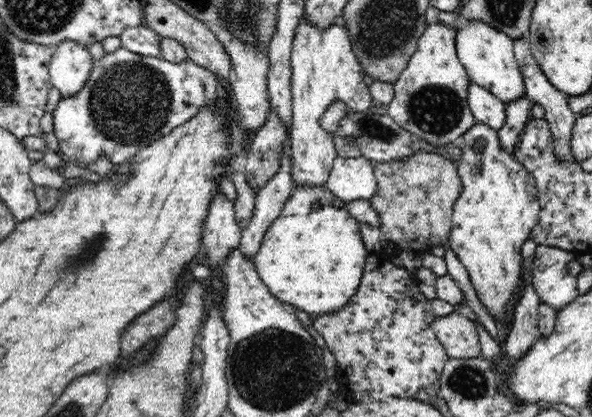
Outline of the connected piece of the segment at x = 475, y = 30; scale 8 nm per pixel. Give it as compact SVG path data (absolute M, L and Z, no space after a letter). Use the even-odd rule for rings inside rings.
M462 18L457 25L456 51L465 67L468 77L475 84L480 84L489 92L499 97L499 100L511 102L526 94L523 75L514 55L514 40L507 37L505 32L493 28L482 20L466 20Z

